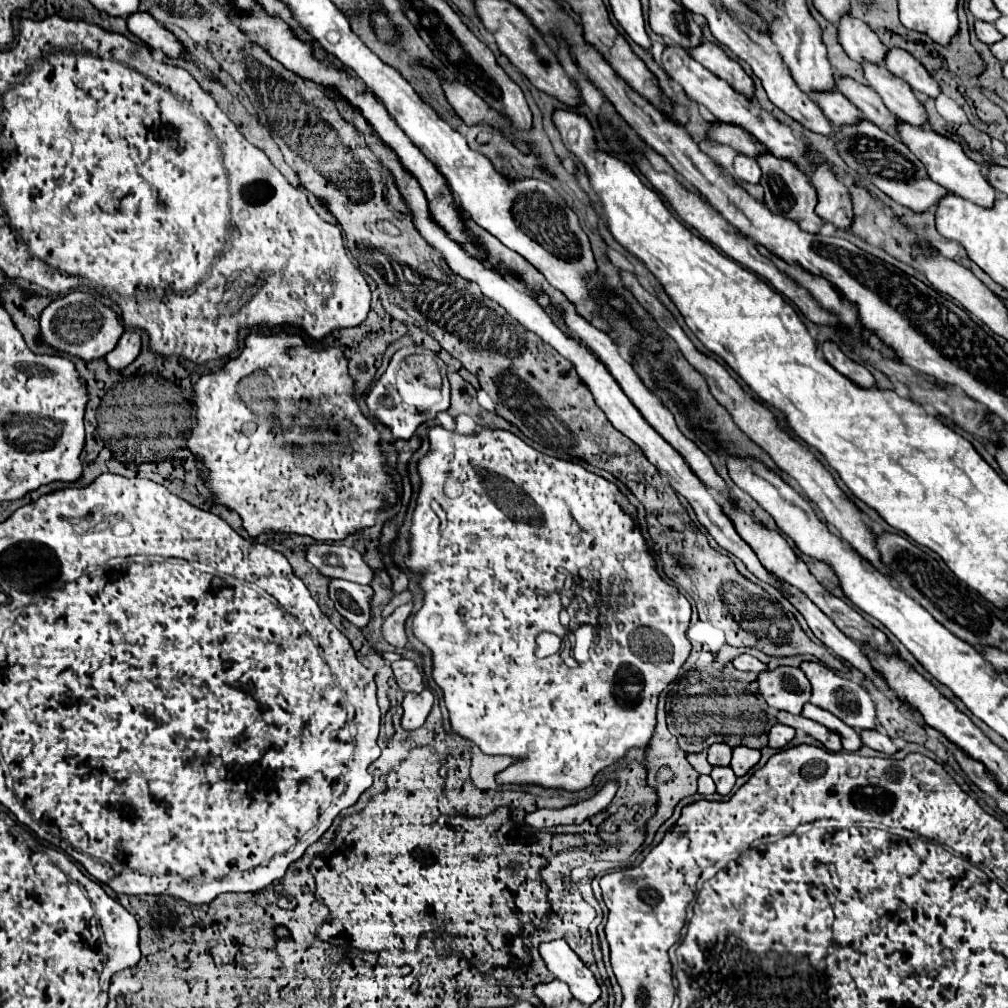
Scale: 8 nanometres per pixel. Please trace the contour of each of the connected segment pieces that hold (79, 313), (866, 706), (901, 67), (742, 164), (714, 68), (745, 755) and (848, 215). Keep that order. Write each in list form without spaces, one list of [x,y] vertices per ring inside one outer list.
[[[72,290],[66,296],[56,298],[40,316],[40,328],[42,328],[42,340],[54,346],[60,352],[66,352],[70,356],[78,356],[82,360],[94,360],[102,358],[108,352],[112,352],[124,334],[124,324],[120,322],[118,314],[102,304],[98,296],[86,290]]]
[[[804,662],[800,668],[808,676],[808,680],[812,682],[812,698],[810,698],[812,704],[832,712],[834,716],[838,716],[842,722],[846,722],[848,726],[852,726],[856,730],[872,730],[872,728],[878,726],[878,722],[876,722],[876,704],[862,686],[854,684],[848,678],[838,676],[836,672],[828,670],[826,666],[822,666],[818,662]]]
[[[892,48],[886,54],[886,64],[884,64],[894,76],[906,80],[916,92],[936,98],[940,94],[940,86],[938,82],[928,74],[928,70],[906,50],[900,48]]]
[[[736,154],[734,158],[734,174],[736,178],[748,182],[748,184],[760,184],[760,166],[754,158],[748,158],[748,156],[742,156],[742,154]]]
[[[702,42],[702,44],[694,46],[694,50],[688,50],[688,54],[696,62],[700,62],[704,68],[708,68],[712,74],[726,80],[736,92],[752,98],[752,94],[754,94],[752,78],[742,70],[742,66],[738,62],[730,60],[718,44]]]
[[[738,746],[732,752],[732,764],[730,764],[730,768],[734,770],[736,776],[744,776],[758,760],[760,760],[760,750]]]
[[[818,164],[810,182],[818,192],[816,214],[840,230],[850,230],[854,212],[848,186],[838,176],[834,176],[834,172],[830,172],[828,164]]]

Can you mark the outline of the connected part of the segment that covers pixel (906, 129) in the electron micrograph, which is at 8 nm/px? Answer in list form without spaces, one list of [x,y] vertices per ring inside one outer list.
[[[898,122],[898,138],[910,148],[910,152],[914,152],[914,154],[922,160],[922,164],[924,164],[926,170],[928,170],[928,176],[930,176],[934,182],[938,182],[938,184],[944,186],[946,190],[950,190],[950,192],[958,194],[960,198],[970,200],[970,202],[974,202],[974,204],[978,204],[978,206],[986,206],[986,208],[994,206],[996,190],[994,190],[992,184],[984,178],[982,166],[976,164],[974,160],[970,160],[970,158],[964,154],[962,146],[960,146],[958,142],[948,140],[948,138],[936,134],[928,124],[916,128],[916,126],[910,126],[910,124],[906,124],[906,122]]]

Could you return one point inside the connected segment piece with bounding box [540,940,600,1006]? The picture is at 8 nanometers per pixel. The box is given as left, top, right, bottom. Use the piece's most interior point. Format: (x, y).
(561, 961)

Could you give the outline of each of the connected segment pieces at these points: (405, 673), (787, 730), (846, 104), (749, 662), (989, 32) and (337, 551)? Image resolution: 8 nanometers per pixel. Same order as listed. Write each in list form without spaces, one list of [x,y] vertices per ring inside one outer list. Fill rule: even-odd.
[[[398,660],[392,662],[392,670],[396,674],[396,682],[404,692],[420,692],[424,688],[424,678],[420,666],[414,660]]]
[[[776,724],[772,730],[770,730],[770,748],[784,748],[792,738],[796,736],[796,730],[790,728],[790,726],[784,726],[784,724]]]
[[[814,92],[814,94],[810,94],[810,98],[812,98],[812,102],[816,102],[822,108],[826,118],[834,126],[848,126],[848,124],[860,122],[864,118],[860,114],[860,110],[840,92]]]
[[[748,654],[738,656],[732,664],[734,664],[738,670],[750,670],[750,672],[756,672],[756,674],[760,674],[760,672],[766,672],[766,670],[768,670],[768,666],[766,666],[766,664],[762,664],[758,658],[748,656]]]
[[[976,20],[974,30],[976,30],[976,36],[978,36],[982,42],[986,42],[986,44],[994,44],[994,42],[998,42],[998,40],[1004,38],[992,24],[982,22],[982,20]]]
[[[312,544],[306,552],[314,564],[328,578],[342,578],[356,584],[372,584],[376,570],[366,564],[362,554],[344,544]]]

